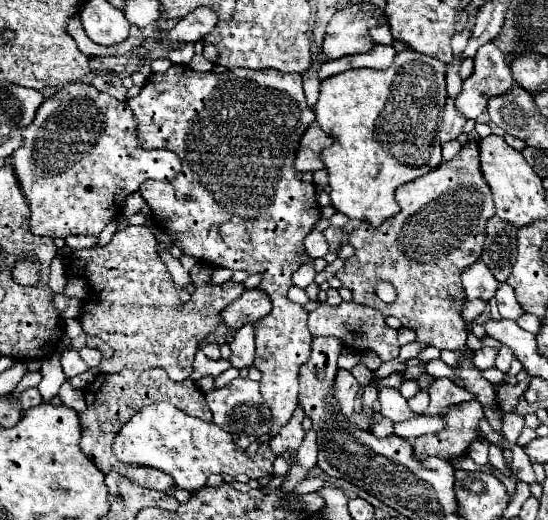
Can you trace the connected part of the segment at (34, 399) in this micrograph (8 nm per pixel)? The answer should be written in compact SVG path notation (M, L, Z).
M29 388L29 390L25 390L25 392L19 396L19 404L21 404L23 410L29 410L29 408L41 404L41 402L43 402L43 398L41 398L41 394L39 394L37 388Z

